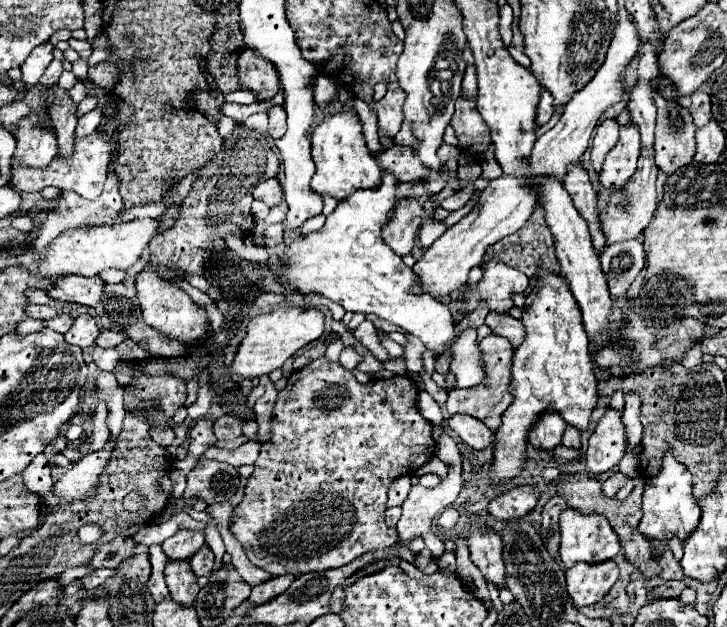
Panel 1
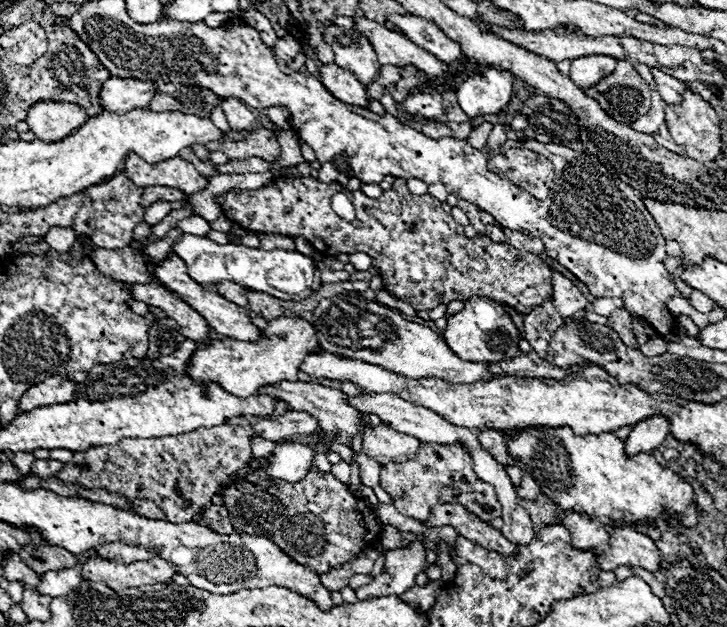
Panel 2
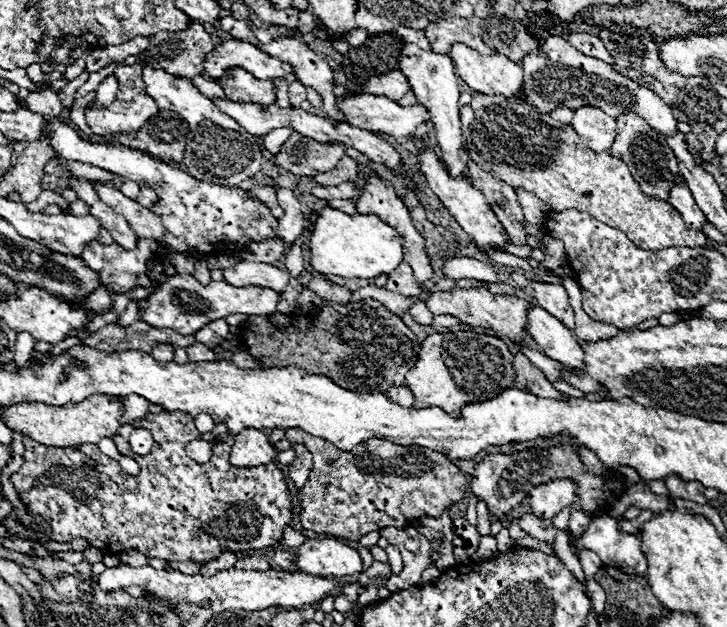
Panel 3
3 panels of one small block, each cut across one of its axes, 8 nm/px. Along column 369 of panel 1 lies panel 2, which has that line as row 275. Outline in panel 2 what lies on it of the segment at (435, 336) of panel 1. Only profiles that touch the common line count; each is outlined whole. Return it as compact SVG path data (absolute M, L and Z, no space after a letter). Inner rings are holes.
M184 234L172 246L172 252L184 260L188 276L202 286L228 280L280 300L296 300L296 302L308 298L314 292L312 286L314 286L316 268L312 266L312 260L300 252L260 250L242 244L216 244L208 238L192 236L192 234Z

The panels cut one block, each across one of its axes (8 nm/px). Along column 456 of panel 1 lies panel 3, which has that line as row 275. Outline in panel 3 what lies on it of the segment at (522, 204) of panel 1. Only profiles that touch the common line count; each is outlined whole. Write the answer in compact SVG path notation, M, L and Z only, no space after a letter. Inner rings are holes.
M238 262L232 268L222 270L224 282L232 286L264 286L282 292L288 286L290 274L264 262Z

